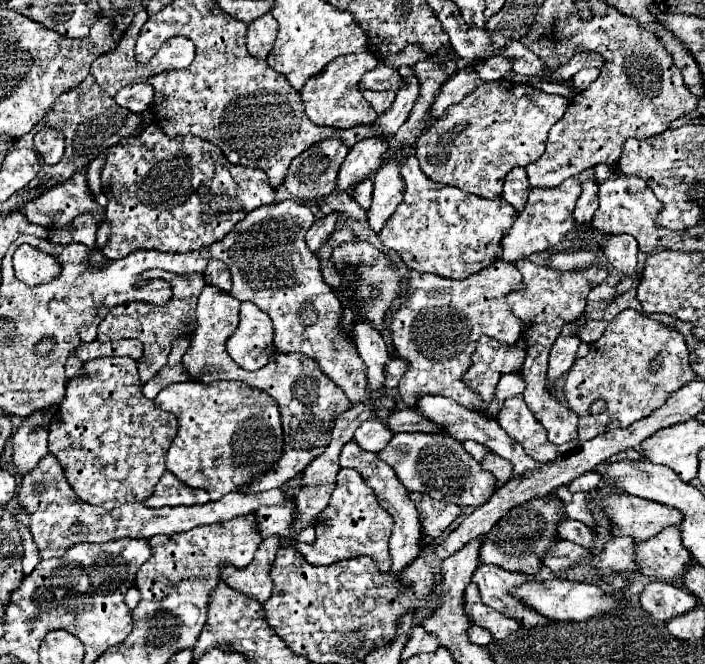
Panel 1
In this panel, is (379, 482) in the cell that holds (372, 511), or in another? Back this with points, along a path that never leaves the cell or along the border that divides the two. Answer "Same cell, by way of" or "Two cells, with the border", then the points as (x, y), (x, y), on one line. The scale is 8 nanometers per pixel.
Two cells, with the border (341, 467), (358, 472), (366, 481), (366, 484), (374, 491), (380, 506), (393, 518), (393, 528), (389, 541), (391, 566), (387, 573)

